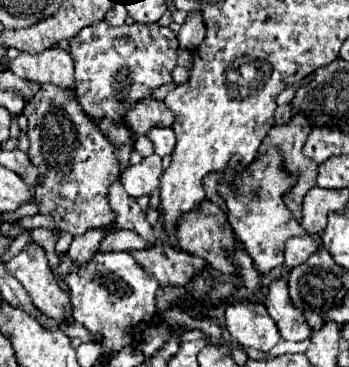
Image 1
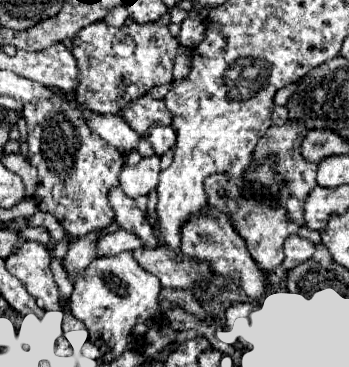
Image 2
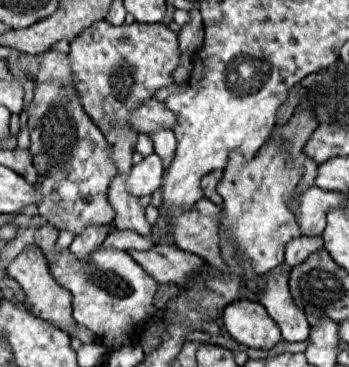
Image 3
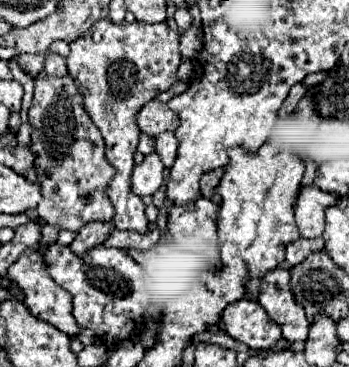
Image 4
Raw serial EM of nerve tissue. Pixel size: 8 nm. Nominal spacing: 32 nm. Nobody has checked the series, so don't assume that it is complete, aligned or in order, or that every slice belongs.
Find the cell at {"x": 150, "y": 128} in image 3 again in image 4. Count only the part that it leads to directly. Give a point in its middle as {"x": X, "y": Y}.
{"x": 154, "y": 118}

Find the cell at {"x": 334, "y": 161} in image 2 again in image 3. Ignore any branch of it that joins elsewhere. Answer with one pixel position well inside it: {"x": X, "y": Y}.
{"x": 340, "y": 174}

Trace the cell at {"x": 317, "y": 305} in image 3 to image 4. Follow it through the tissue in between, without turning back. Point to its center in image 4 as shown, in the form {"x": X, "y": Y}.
{"x": 319, "y": 287}

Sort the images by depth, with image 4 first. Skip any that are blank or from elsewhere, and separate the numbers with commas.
4, 3, 1, 2

